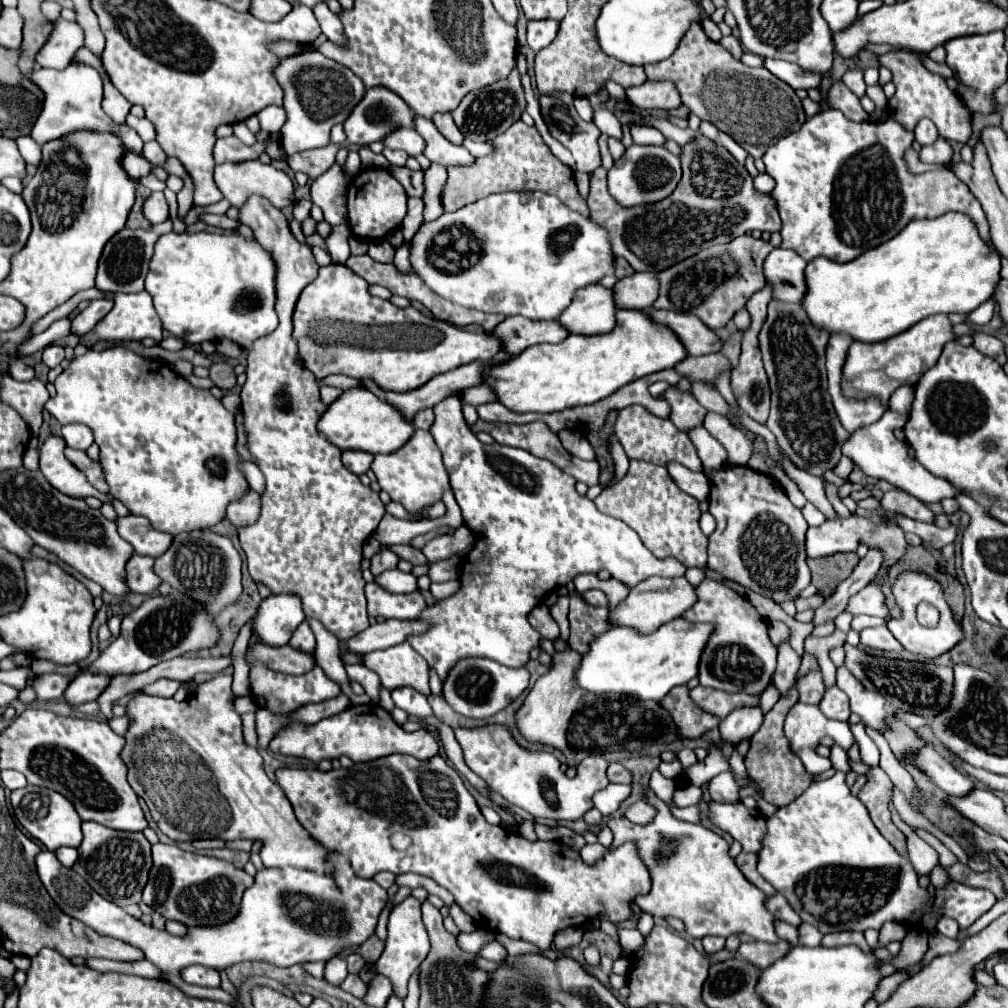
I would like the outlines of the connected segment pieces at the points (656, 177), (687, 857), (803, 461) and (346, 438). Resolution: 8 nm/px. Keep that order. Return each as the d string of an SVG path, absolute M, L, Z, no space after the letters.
M631 145L623 157L613 163L607 173L609 193L621 207L637 207L643 203L657 203L669 197L681 179L681 161L671 155L665 147L653 145Z
M647 791L647 801L657 805L657 817L649 825L633 825L629 819L609 819L607 827L613 831L615 839L609 847L585 845L581 849L581 859L587 865L595 865L605 857L607 849L617 849L623 843L635 843L637 855L651 875L651 891L635 897L641 911L653 917L677 917L685 923L685 931L691 937L703 939L707 935L749 935L755 941L777 943L775 933L777 915L767 909L767 895L751 885L745 875L737 869L735 861L729 857L729 843L717 833L705 829L697 823L679 821L669 813L669 807Z
M769 303L769 315L759 333L765 371L771 385L771 413L765 425L777 437L779 447L795 465L819 475L841 459L841 441L849 437L835 415L827 391L825 349L829 335L817 333L797 303Z
M367 389L345 391L337 401L333 401L317 423L319 433L341 451L365 451L365 453L393 453L397 447L413 435L413 423L409 423L395 407L377 399Z

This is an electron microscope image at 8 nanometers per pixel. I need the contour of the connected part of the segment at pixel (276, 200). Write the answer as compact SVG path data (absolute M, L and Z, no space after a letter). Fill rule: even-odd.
M255 159L255 161L215 165L213 177L215 177L215 183L217 183L219 191L225 195L225 199L229 199L229 203L231 203L233 207L241 207L241 205L247 201L247 197L253 195L253 193L261 193L263 197L267 197L267 199L269 199L275 207L279 207L279 209L283 209L285 205L289 205L289 203L295 201L291 179L289 179L283 171L279 171L279 169L271 167L271 165L263 165L263 163L257 161L257 159Z

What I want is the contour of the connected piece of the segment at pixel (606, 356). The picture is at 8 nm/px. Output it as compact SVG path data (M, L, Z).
M619 309L615 313L615 319L617 319L617 323L615 323L613 331L609 331L609 333L589 335L589 337L569 335L561 343L533 345L533 347L521 351L517 357L487 365L483 371L483 383L487 383L493 389L493 393L497 395L497 401L501 405L505 405L507 409L511 409L515 413L531 413L531 411L533 413L555 413L555 411L563 411L569 407L589 405L599 399L605 399L621 385L635 381L639 377L645 377L649 373L675 367L679 361L685 359L687 353L685 353L685 347L681 345L681 341L677 341L677 337L673 337L673 333L669 333L667 329L653 325L653 321L649 321L649 317L645 317L643 311Z

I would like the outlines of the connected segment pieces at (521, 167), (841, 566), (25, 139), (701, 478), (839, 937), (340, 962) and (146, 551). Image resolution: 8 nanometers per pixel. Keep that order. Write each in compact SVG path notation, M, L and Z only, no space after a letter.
M523 121L513 123L507 133L501 133L501 137L495 137L493 141L495 151L487 157L481 157L473 163L473 167L457 167L449 169L449 179L443 191L443 205L445 211L457 211L481 197L503 193L503 191L543 191L549 195L559 197L569 209L577 211L579 215L587 217L589 209L587 203L581 199L575 175L573 171L563 165L545 145L539 131L535 127L525 125Z
M835 553L817 561L807 561L813 575L811 583L817 587L817 593L821 597L829 597L835 593L837 585L849 577L857 563L857 553Z
M23 135L17 139L17 145L19 145L19 151L23 155L23 159L27 163L33 163L37 165L39 159L41 159L41 145L37 141L33 141L29 135Z
M669 463L667 465L667 471L671 473L671 477L675 477L677 485L693 495L697 501L707 501L709 497L709 481L703 473L693 473L689 469L685 469L683 465L677 465L677 463Z
M841 931L841 933L829 933L823 937L825 947L843 947L843 945L855 945L863 953L871 953L871 947L865 943L863 933L859 931Z
M329 959L327 961L327 967L325 967L325 979L331 983L331 985L340 986L346 979L349 972L347 965L345 965L345 959Z
M131 513L127 517L117 517L115 523L119 529L119 535L135 547L137 555L159 557L171 545L173 537L169 533L161 533L157 529L151 529L151 525L145 517Z

